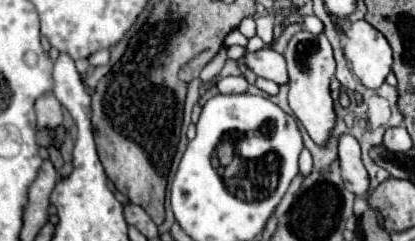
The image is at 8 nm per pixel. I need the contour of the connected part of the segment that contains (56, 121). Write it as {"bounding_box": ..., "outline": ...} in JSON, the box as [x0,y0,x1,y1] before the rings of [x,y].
{"bounding_box":[35,92,63,128],"outline":[[[47,92],[41,98],[37,98],[35,112],[37,112],[37,128],[57,128],[63,122],[61,104],[59,100],[55,100],[53,92]]]}

